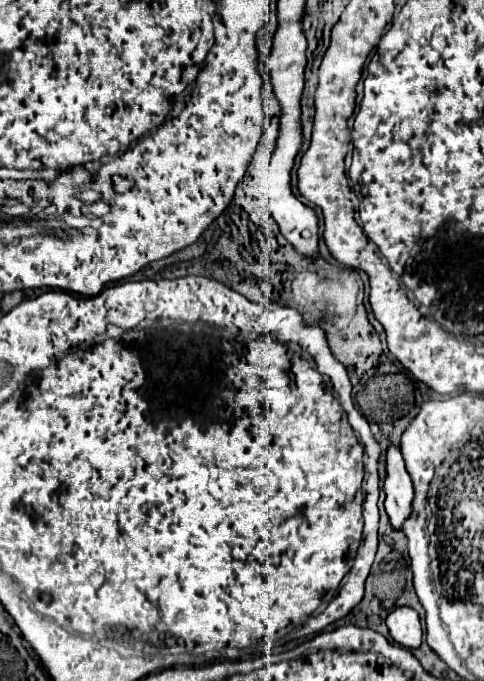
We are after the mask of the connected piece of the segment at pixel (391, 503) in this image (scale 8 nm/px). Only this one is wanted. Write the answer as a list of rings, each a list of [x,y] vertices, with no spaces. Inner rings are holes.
[[[397,444],[387,446],[385,458],[385,510],[391,518],[393,528],[401,528],[403,520],[411,514],[411,500],[413,500],[413,484],[411,476],[405,468],[405,460],[401,448]]]

